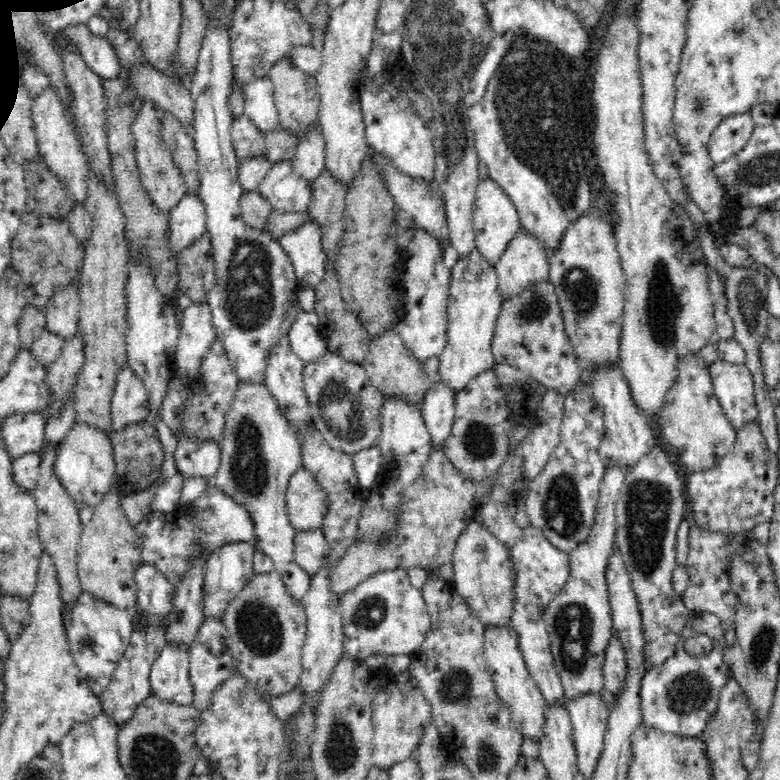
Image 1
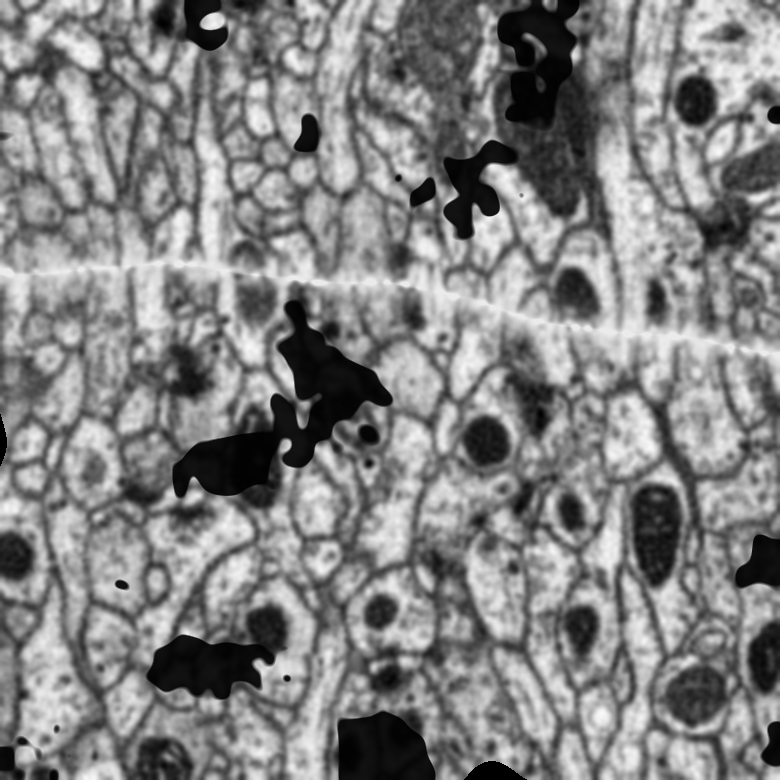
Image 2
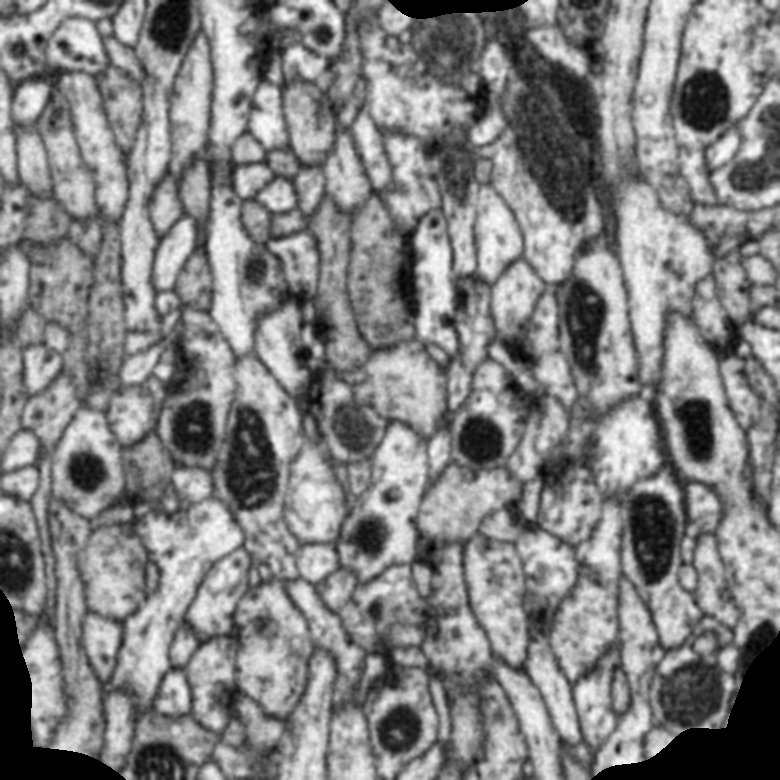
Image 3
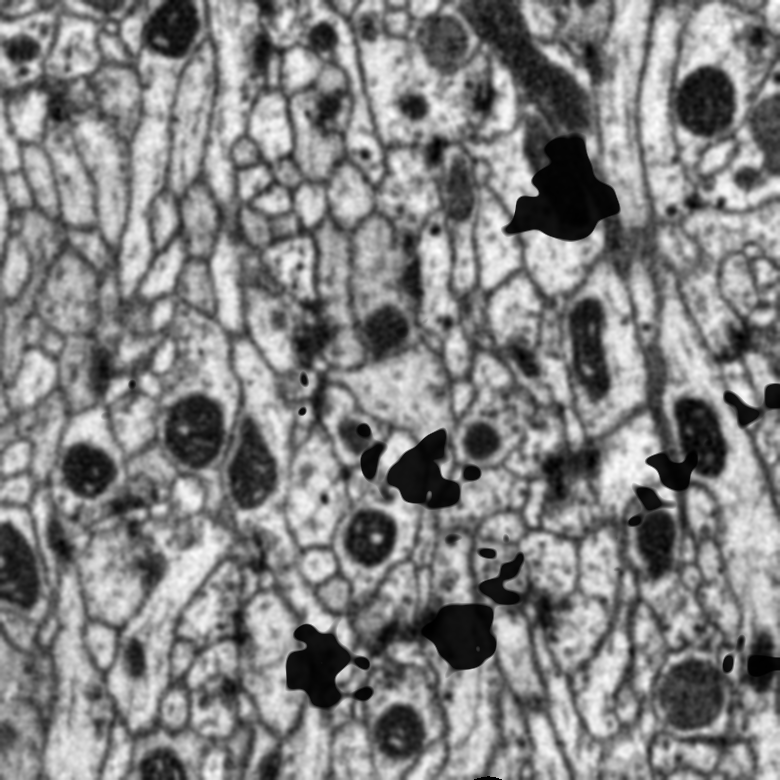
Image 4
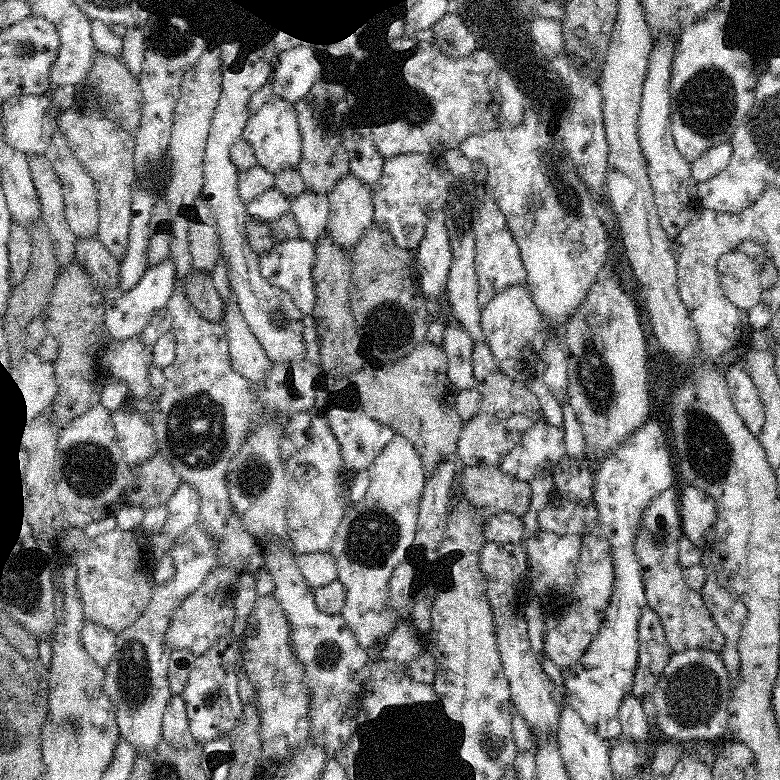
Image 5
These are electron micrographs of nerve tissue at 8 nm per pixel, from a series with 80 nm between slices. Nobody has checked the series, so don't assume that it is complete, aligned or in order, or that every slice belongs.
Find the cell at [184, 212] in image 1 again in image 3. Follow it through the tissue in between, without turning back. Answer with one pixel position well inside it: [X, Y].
[178, 244]

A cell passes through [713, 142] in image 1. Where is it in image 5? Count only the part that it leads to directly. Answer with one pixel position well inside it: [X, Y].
[705, 168]

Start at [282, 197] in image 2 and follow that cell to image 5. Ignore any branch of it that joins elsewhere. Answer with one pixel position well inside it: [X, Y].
[269, 206]

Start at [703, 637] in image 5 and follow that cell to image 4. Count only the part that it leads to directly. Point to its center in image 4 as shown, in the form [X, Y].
[655, 524]

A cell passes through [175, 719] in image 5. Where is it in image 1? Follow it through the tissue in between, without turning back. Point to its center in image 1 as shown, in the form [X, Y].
[171, 680]

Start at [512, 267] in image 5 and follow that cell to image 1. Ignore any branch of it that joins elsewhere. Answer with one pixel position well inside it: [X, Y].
[496, 220]

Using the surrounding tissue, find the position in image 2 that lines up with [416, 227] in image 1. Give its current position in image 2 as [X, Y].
[410, 226]

